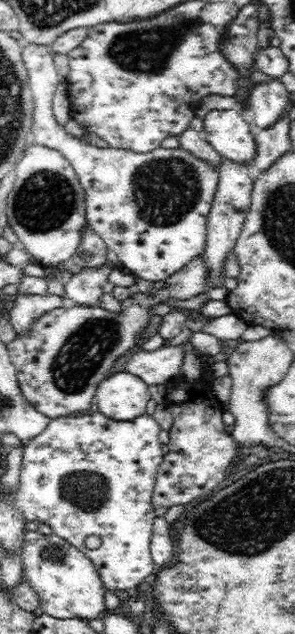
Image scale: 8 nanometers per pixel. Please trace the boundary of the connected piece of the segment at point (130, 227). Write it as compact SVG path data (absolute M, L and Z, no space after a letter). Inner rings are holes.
M23 44L22 60L33 93L34 142L59 151L71 162L85 190L85 215L88 225L103 239L107 248L115 251L121 265L127 267L137 278L153 282L165 281L185 267L194 257L201 255L208 243L208 215L218 188L219 174L216 165L181 147L170 149L159 146L149 153L135 154L133 151L114 150L111 147L93 147L85 143L82 137L70 135L65 130L64 124L53 115L52 100L59 83L59 75L51 57L51 48Z

